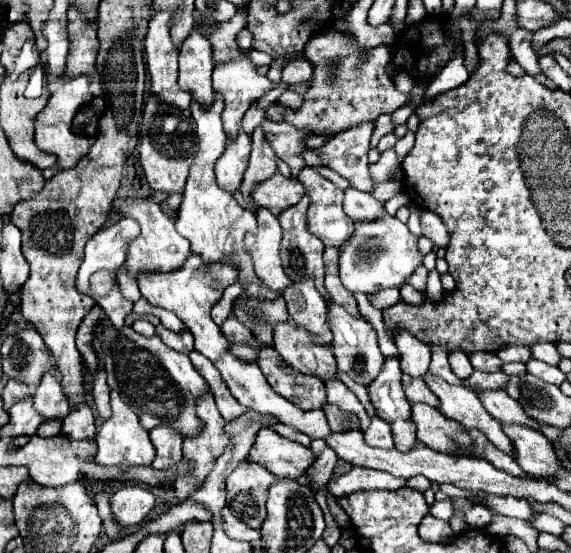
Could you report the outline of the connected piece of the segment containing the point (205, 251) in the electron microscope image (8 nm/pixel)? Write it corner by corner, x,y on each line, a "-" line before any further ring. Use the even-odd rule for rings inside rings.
215,93
215,101
209,107
191,99
191,113
197,123
199,153
189,167
189,177
183,191
183,203
177,213
175,225
177,225
177,231
191,241
191,251
201,255
205,263
213,263
213,261
235,263
239,267
239,281
245,285
247,281
255,279
255,273
253,273
253,263
249,259
249,253
243,247
243,239
247,233
257,231
257,221
249,209
243,209
229,191
217,185
217,179
213,173
215,161
221,157
227,145
227,135
221,123
223,97

